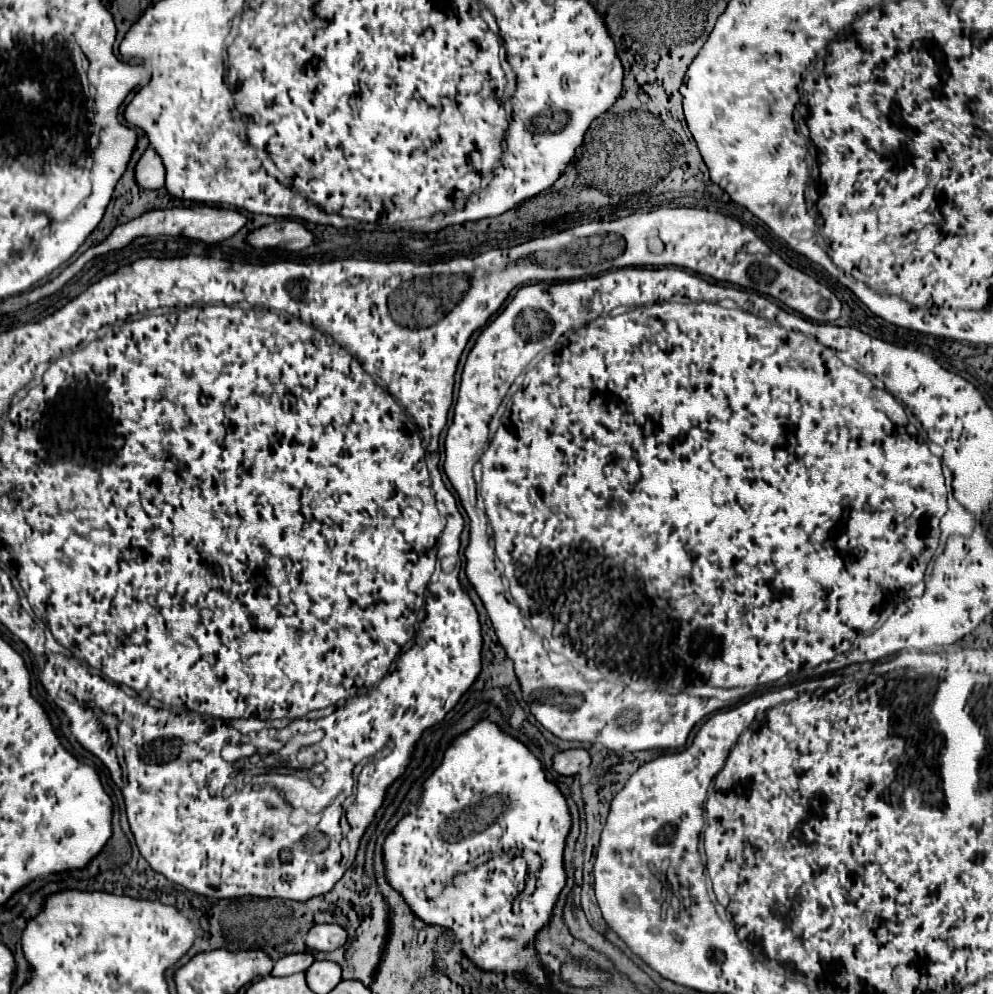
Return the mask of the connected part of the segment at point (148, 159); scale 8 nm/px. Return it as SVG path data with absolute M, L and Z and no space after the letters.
M149 148L143 152L141 160L135 166L135 180L141 188L147 188L147 190L159 190L163 186L165 168L161 160L155 156L155 152L151 152Z

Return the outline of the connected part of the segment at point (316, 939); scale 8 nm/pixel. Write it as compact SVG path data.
M317 924L307 932L305 948L309 952L333 952L347 940L347 932L337 924Z

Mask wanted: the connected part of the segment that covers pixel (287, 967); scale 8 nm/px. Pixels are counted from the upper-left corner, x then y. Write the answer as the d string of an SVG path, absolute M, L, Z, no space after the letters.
M309 952L289 954L289 956L283 956L275 962L271 976L291 976L295 972L305 972L307 966L311 966L313 962L315 962L315 958Z

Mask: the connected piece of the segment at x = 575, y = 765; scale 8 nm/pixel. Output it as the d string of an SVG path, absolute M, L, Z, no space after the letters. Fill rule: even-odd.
M573 748L573 750L565 750L565 752L569 752L569 754L559 752L553 758L553 768L563 776L579 774L583 768L587 768L591 764L591 756L585 748Z

